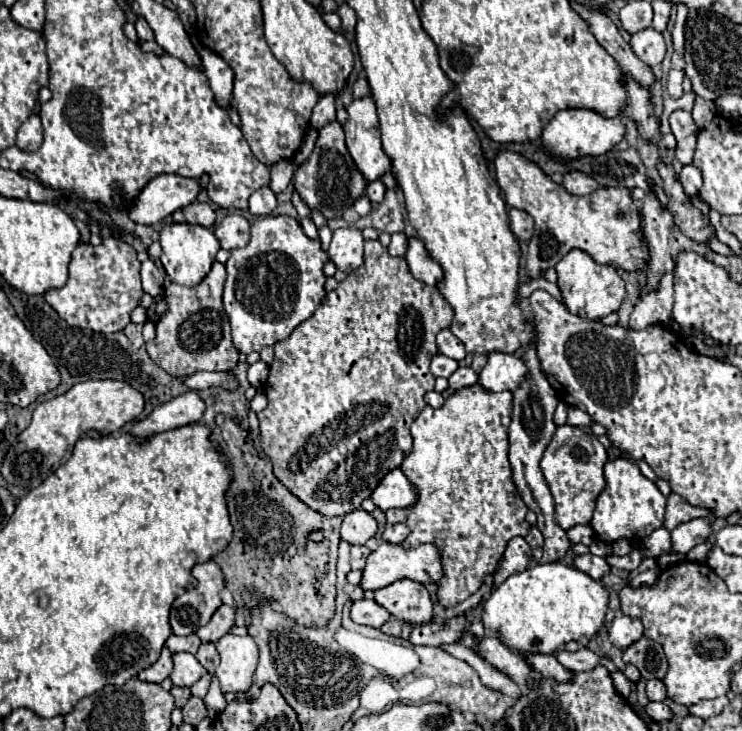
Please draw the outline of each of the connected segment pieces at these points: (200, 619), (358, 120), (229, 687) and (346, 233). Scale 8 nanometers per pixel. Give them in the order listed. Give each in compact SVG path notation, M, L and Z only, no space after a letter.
M208 561L196 565L192 569L192 575L198 579L198 587L186 591L172 603L170 625L174 635L196 633L196 629L206 625L222 605L220 591L226 587L226 579L222 577L218 563Z
M372 97L354 99L348 107L348 121L344 125L346 147L358 165L358 171L368 183L378 181L390 171L390 157L386 157L378 133L378 115Z
M228 633L216 643L216 649L222 661L214 675L220 681L222 693L246 693L258 665L258 647L254 639L250 635L236 637Z
M356 227L336 229L332 235L328 255L330 255L330 261L334 261L336 267L344 273L350 273L350 271L362 267L362 261L364 261L362 231Z

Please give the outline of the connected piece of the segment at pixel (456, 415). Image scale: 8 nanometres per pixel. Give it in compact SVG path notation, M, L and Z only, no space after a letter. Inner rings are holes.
M472 385L456 391L450 399L444 401L440 409L432 409L430 405L416 417L410 427L414 437L412 453L404 459L402 471L404 475L418 487L418 501L412 509L388 509L386 519L390 525L406 523L410 527L410 535L402 543L402 547L418 547L422 543L436 543L442 551L444 577L438 581L438 597L444 607L452 607L464 601L468 595L476 593L484 583L484 577L494 573L498 561L510 539L516 535L526 537L528 523L526 511L514 479L512 467L508 461L508 423L512 413L512 393L510 391L488 391L482 385Z

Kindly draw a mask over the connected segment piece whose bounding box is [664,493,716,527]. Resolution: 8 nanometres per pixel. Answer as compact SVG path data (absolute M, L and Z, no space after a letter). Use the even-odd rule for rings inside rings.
M672 493L668 497L668 505L666 505L666 521L664 525L678 525L682 521L692 521L692 519L708 519L710 523L716 521L714 513L710 513L710 509L702 509L702 507L694 507L694 505L688 505L680 495Z

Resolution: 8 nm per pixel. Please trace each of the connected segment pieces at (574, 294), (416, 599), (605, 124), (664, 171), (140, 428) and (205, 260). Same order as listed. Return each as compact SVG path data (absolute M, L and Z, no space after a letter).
M572 249L570 253L566 253L562 261L556 265L556 273L558 273L558 287L562 291L562 299L568 311L586 319L602 319L618 311L618 307L626 297L626 291L624 281L614 271L616 269L612 265L596 263L586 251Z
M410 579L396 581L374 591L374 601L400 621L408 621L412 625L434 621L434 603L422 583Z
M564 109L558 111L554 115L554 119L546 125L544 133L542 133L542 141L546 145L548 151L552 151L556 157L568 157L568 159L576 159L582 155L604 155L608 153L612 147L616 147L622 139L624 139L624 117L622 113L606 119L604 115L600 115L594 109Z
M660 161L658 175L668 195L668 209L674 217L674 225L678 225L678 229L682 229L682 233L686 233L686 237L690 237L692 241L698 241L700 245L710 245L710 221L696 205L692 205L692 199L684 193L672 165Z
M186 391L176 399L156 407L144 421L138 421L130 429L130 433L136 437L150 437L160 431L190 425L202 419L204 409L206 409L206 403L198 395L198 391Z
M190 223L164 225L160 231L160 245L162 245L160 261L162 261L170 281L180 283L180 285L200 283L208 275L208 271L216 259L216 253L220 251L220 243L212 229L206 229L202 225L190 225Z

